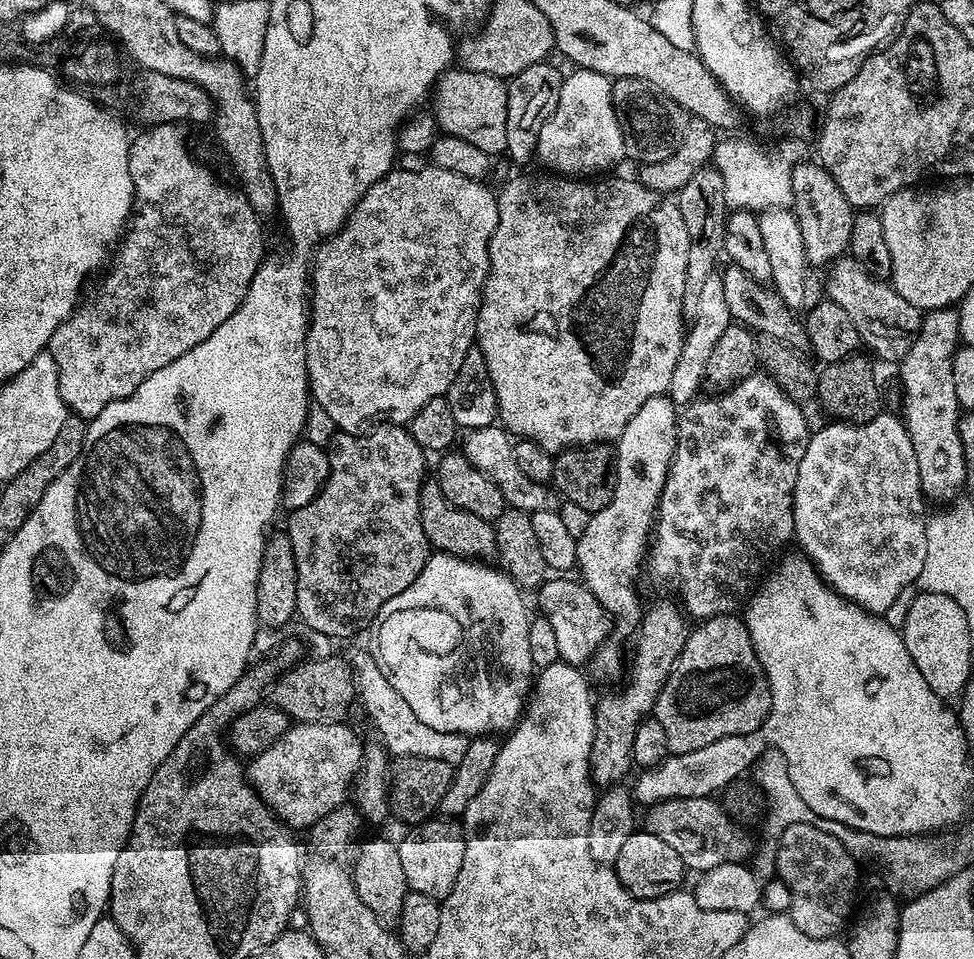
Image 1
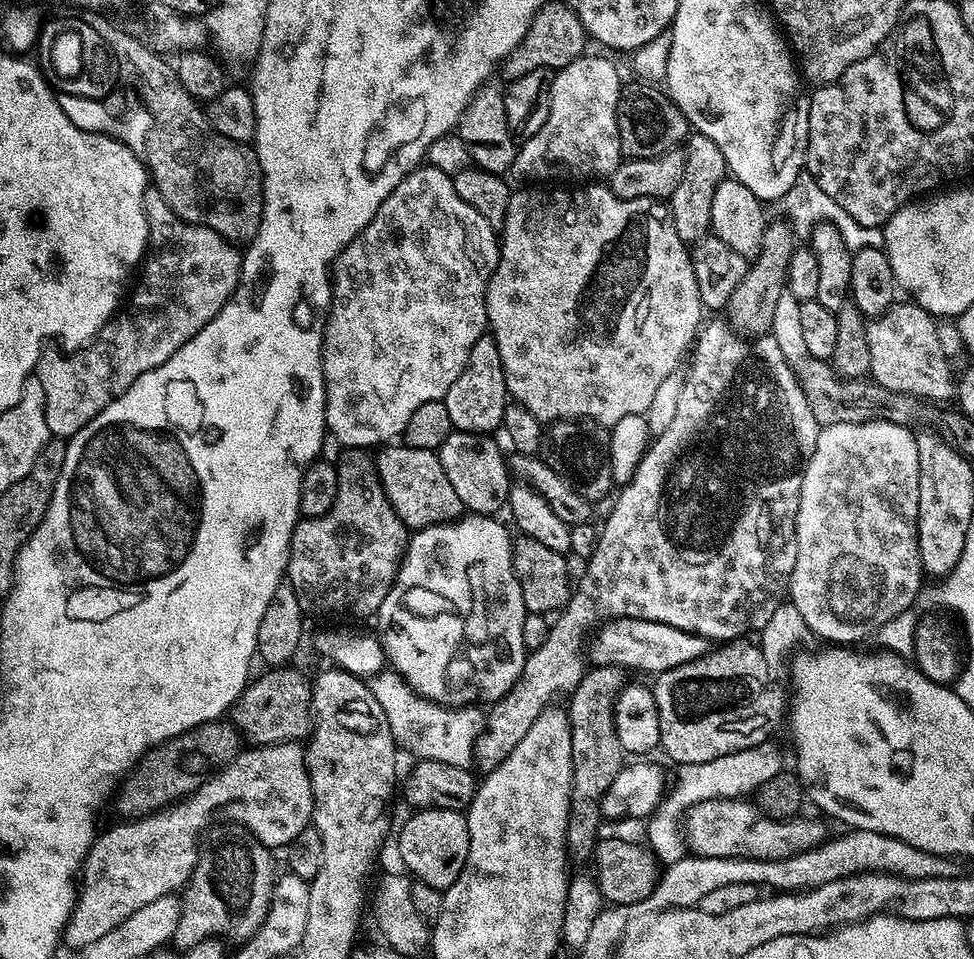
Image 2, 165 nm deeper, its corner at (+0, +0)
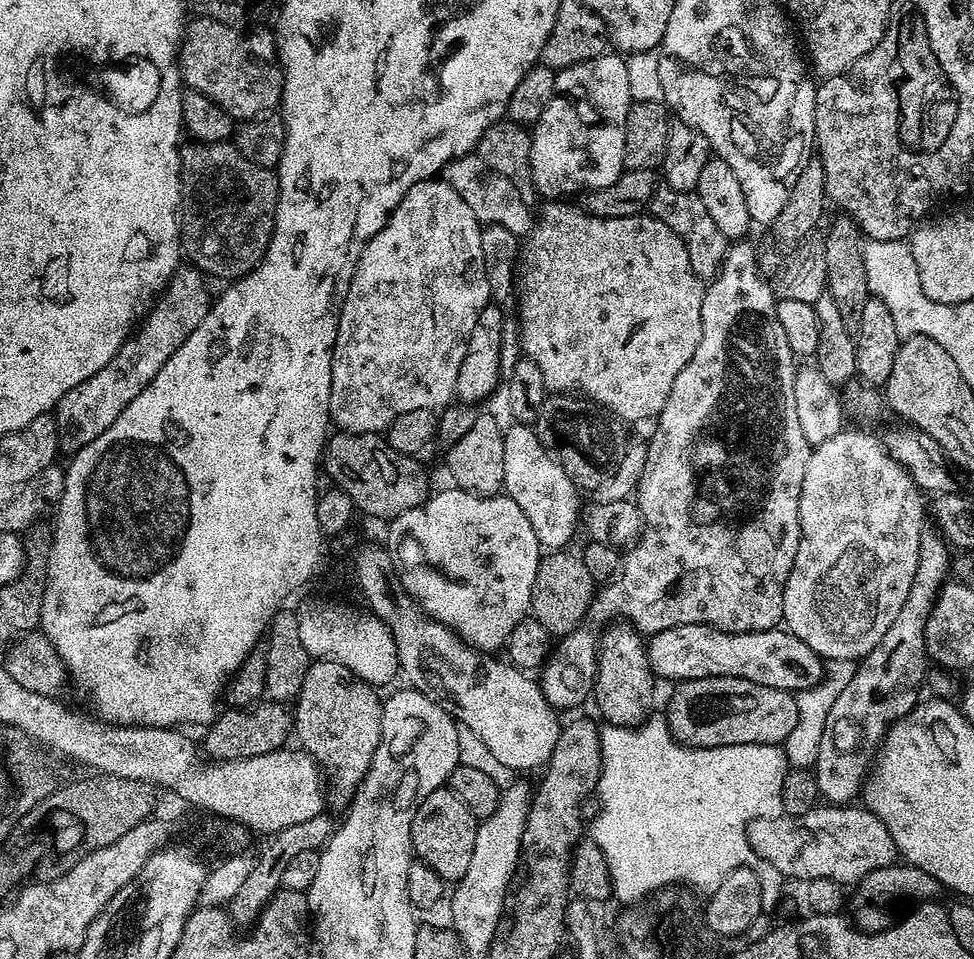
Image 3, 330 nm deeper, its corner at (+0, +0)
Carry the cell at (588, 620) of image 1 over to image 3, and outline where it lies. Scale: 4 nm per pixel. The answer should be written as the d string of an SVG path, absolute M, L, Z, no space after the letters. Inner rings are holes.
M683 624L651 633L646 651L653 673L671 682L729 676L797 694L814 687L825 674L825 663L818 653L780 626L761 632L723 632L708 624Z

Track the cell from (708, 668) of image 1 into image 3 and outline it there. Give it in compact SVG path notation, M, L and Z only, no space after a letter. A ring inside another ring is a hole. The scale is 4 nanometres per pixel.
M715 676L681 680L668 700L666 719L670 734L687 748L717 748L735 744L783 745L798 721L793 693L774 690L746 678Z

